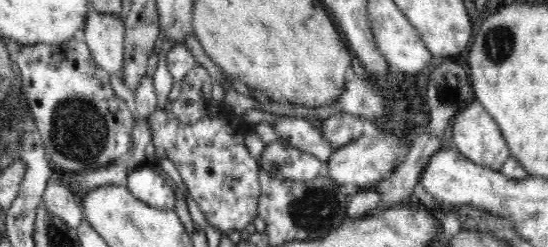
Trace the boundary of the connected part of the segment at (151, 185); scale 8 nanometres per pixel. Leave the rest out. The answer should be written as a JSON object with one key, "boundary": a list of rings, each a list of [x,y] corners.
{"boundary":[[[145,162],[132,169],[127,175],[126,186],[139,201],[153,208],[173,212],[175,206],[173,185],[151,162]]]}

